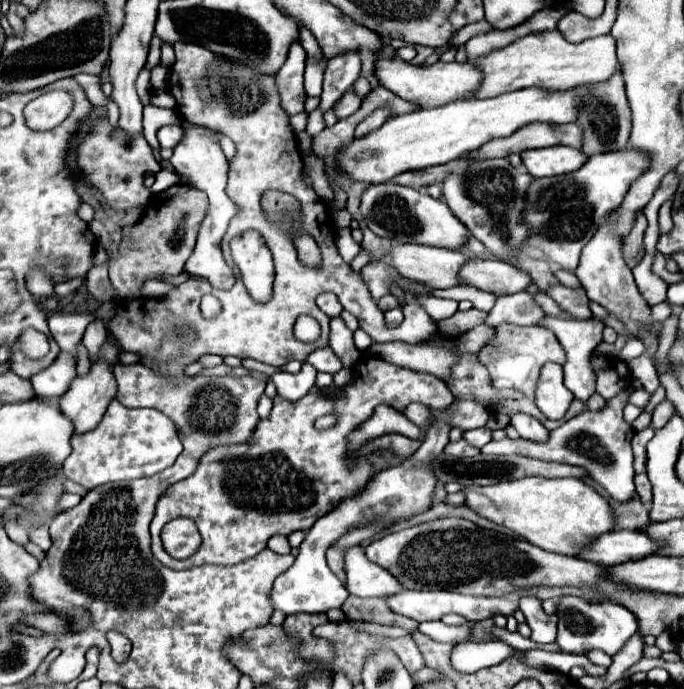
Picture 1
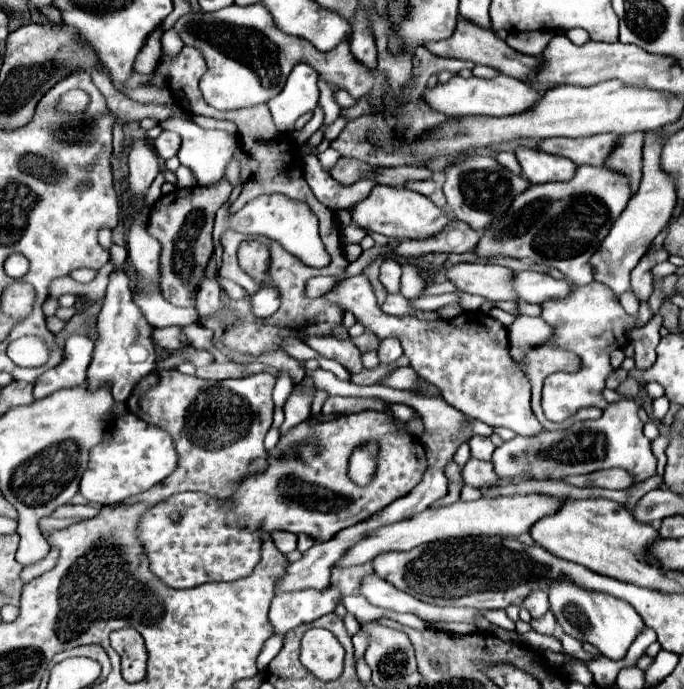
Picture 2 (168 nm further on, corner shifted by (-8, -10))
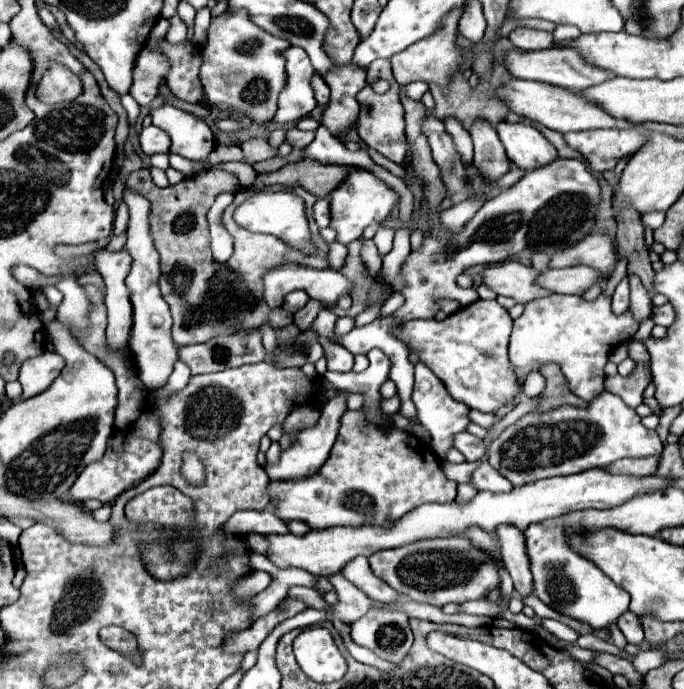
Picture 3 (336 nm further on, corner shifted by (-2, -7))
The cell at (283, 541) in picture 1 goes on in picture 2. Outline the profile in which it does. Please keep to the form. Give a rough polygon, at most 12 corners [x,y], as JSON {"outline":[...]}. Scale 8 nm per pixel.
{"outline":[[272,532],[272,540],[280,552],[296,550],[292,532]]}

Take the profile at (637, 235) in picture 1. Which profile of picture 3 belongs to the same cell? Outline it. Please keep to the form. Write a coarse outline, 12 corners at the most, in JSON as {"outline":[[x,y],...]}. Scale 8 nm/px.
{"outline":[[636,275],[630,281],[630,311],[642,321],[652,311],[652,299]]}

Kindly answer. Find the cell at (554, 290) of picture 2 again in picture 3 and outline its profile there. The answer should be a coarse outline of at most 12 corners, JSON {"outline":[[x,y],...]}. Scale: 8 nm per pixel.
{"outline":[[590,267],[548,269],[536,285],[582,295],[600,273]]}

